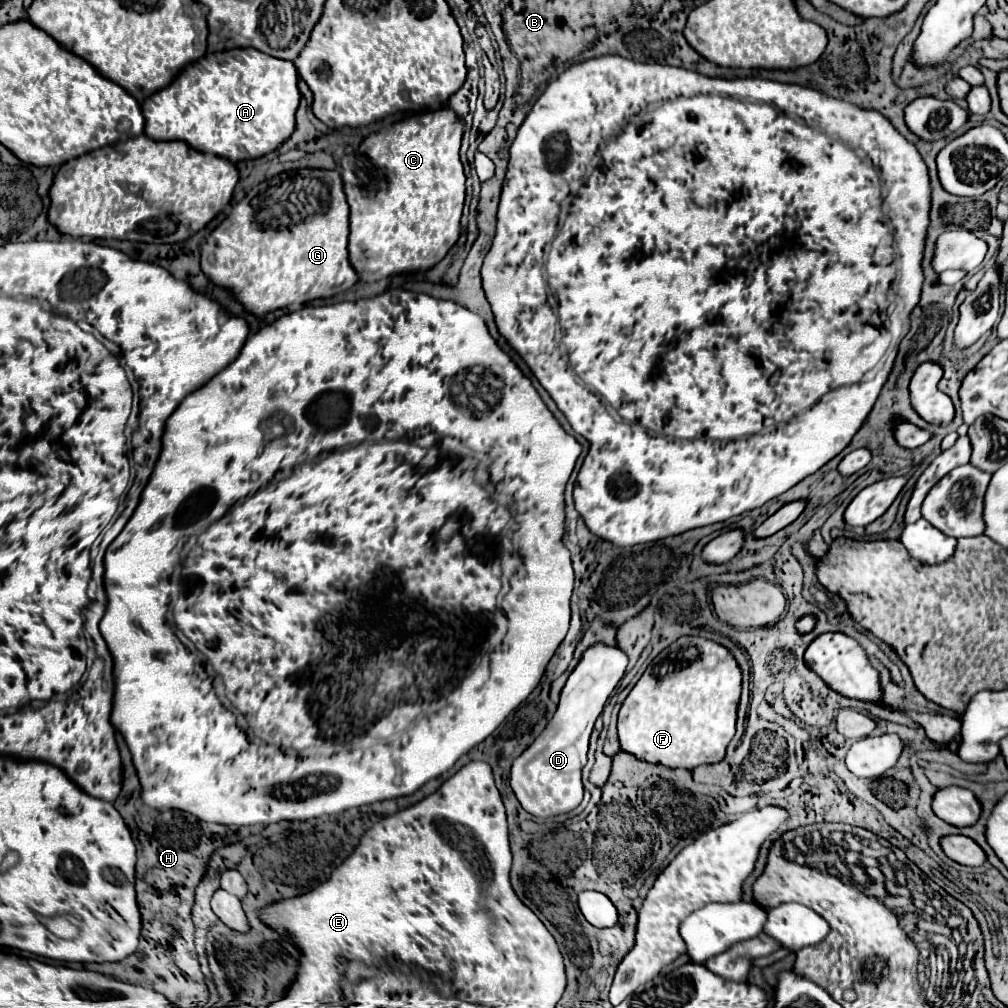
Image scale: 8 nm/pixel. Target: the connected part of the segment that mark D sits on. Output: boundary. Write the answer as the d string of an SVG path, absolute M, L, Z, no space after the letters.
M593 643L585 649L579 663L571 671L563 691L557 713L535 739L533 745L523 751L511 767L511 787L521 807L535 817L553 817L573 811L583 799L581 769L587 763L587 745L595 719L603 711L605 701L613 693L615 685L625 675L627 655L619 647L605 643Z

